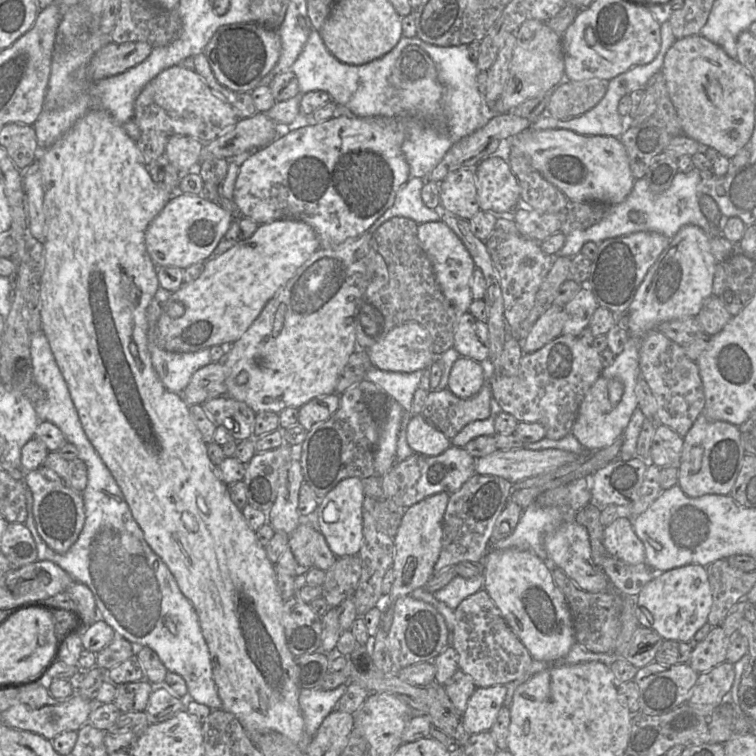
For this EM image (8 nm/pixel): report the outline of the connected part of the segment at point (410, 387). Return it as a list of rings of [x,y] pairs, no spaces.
[[[371,367],[367,371],[364,380],[376,384],[389,397],[394,398],[406,413],[410,413],[414,393],[419,388],[424,371],[417,370],[411,373],[401,373]]]

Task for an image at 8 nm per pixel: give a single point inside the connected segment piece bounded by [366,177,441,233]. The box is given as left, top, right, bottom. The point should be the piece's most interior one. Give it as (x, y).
(408, 203)

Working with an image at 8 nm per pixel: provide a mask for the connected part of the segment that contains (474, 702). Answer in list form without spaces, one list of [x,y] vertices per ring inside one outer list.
[[[504,684],[476,687],[463,713],[463,724],[469,734],[491,729],[504,705],[506,694],[507,687]]]

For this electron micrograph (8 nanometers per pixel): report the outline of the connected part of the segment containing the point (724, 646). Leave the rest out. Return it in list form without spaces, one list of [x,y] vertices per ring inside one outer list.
[[[721,626],[712,627],[705,639],[692,649],[689,665],[700,674],[726,662],[731,637]]]

